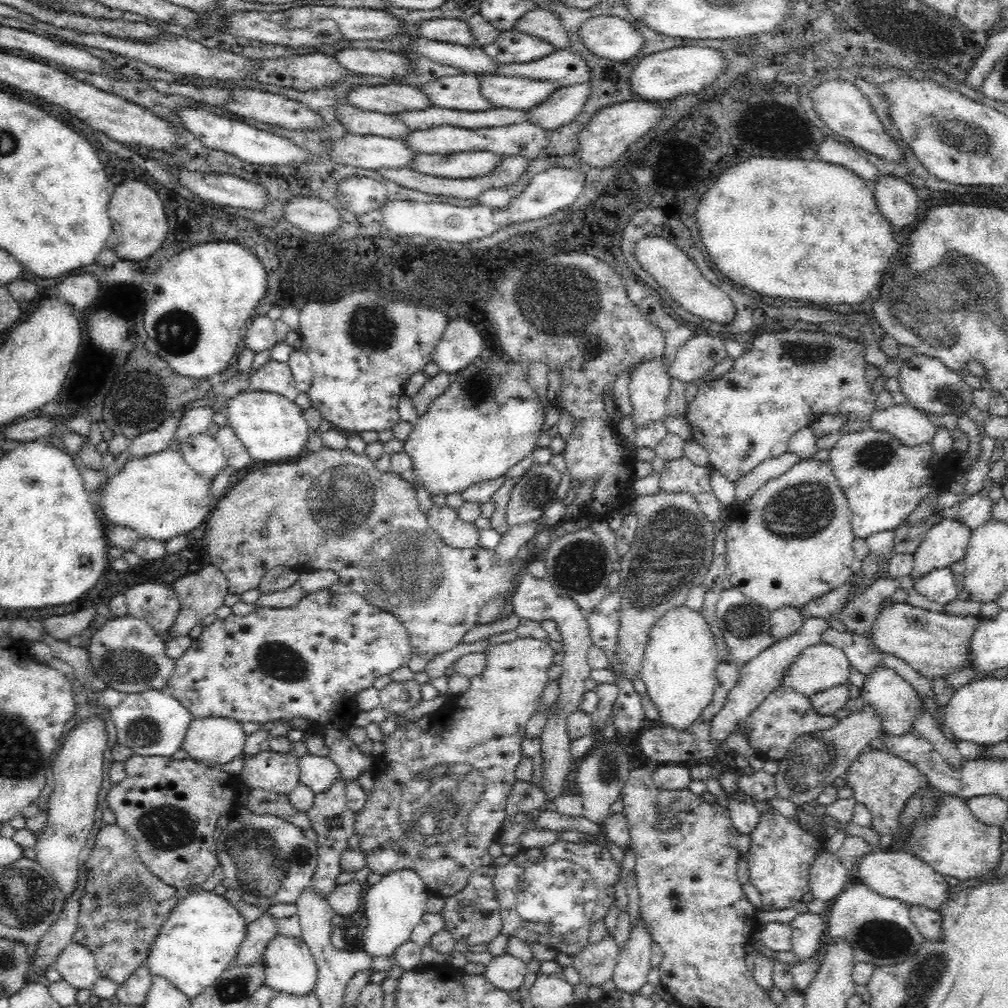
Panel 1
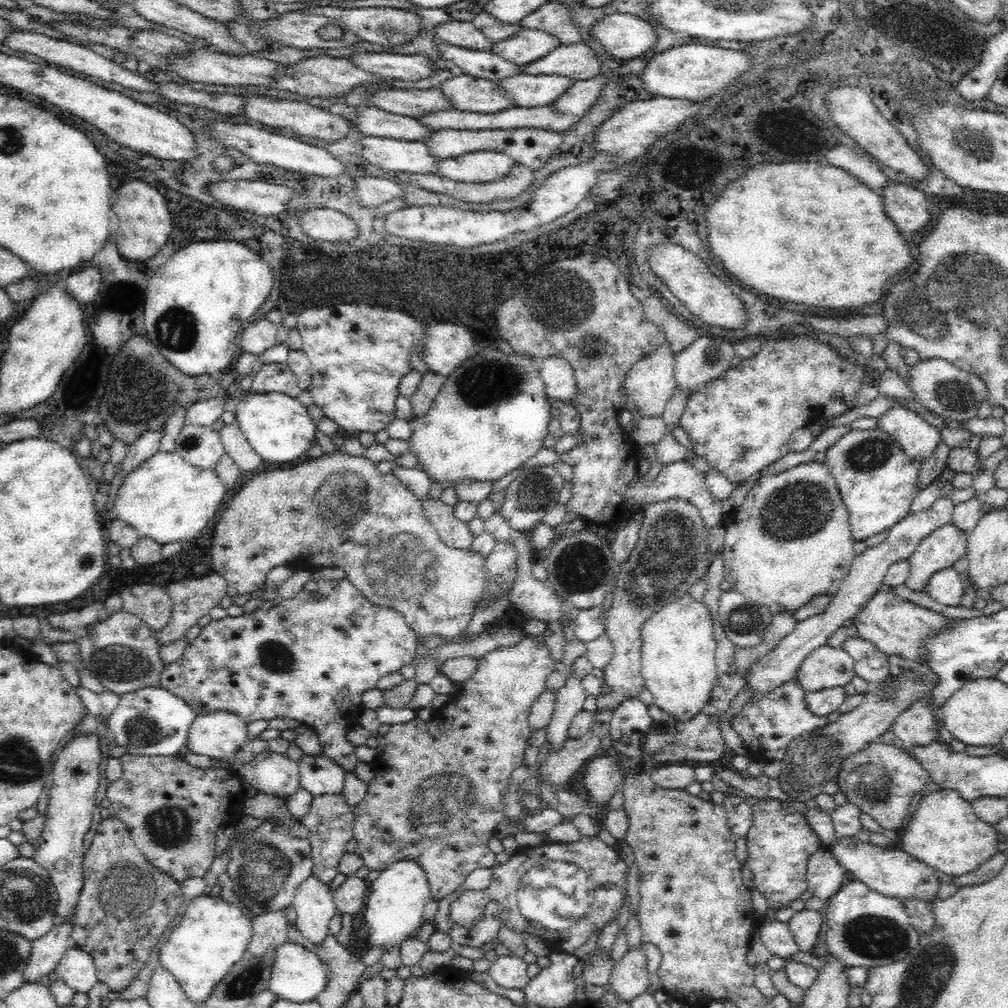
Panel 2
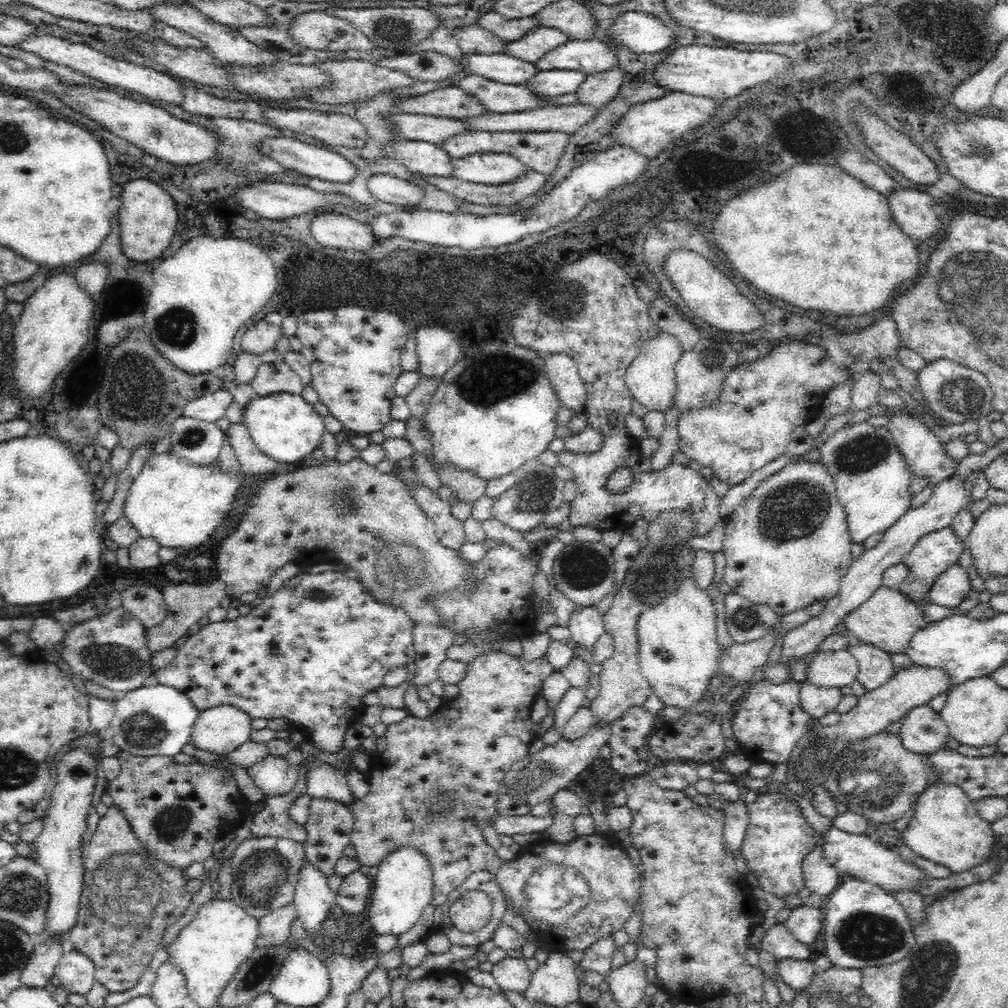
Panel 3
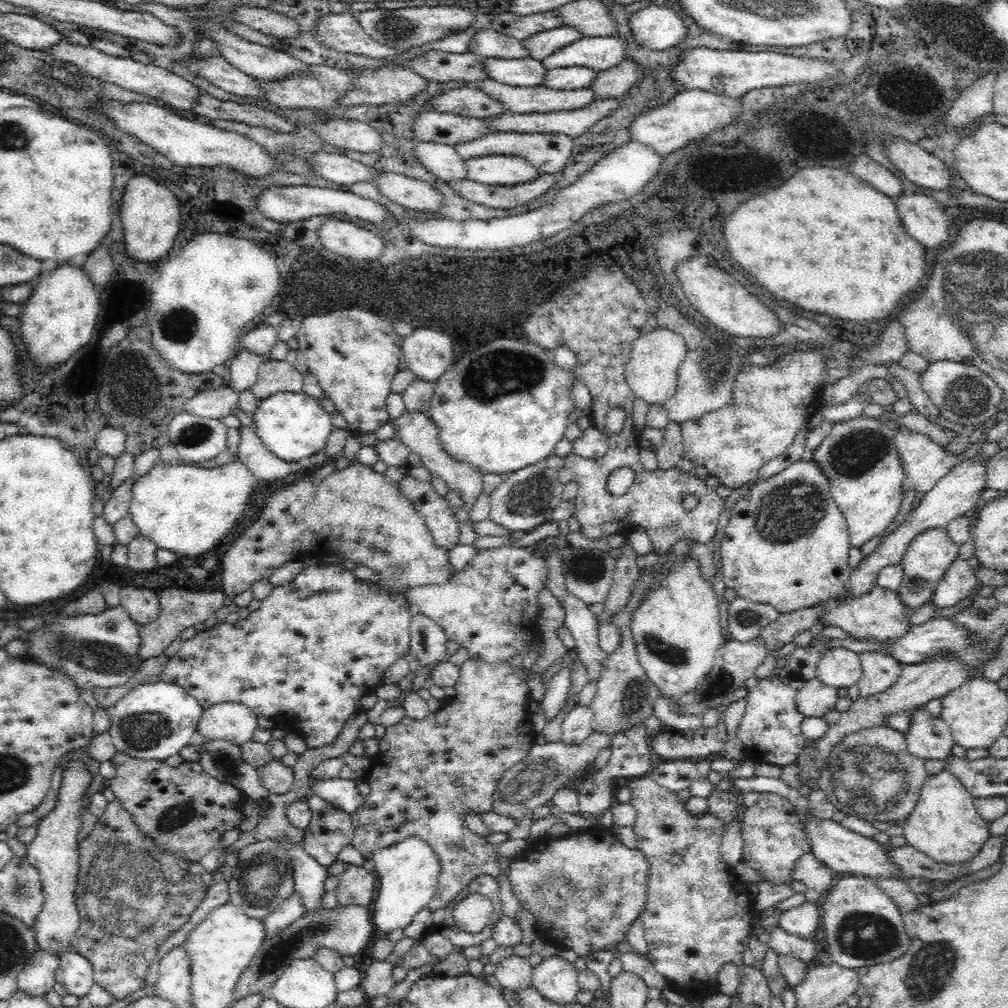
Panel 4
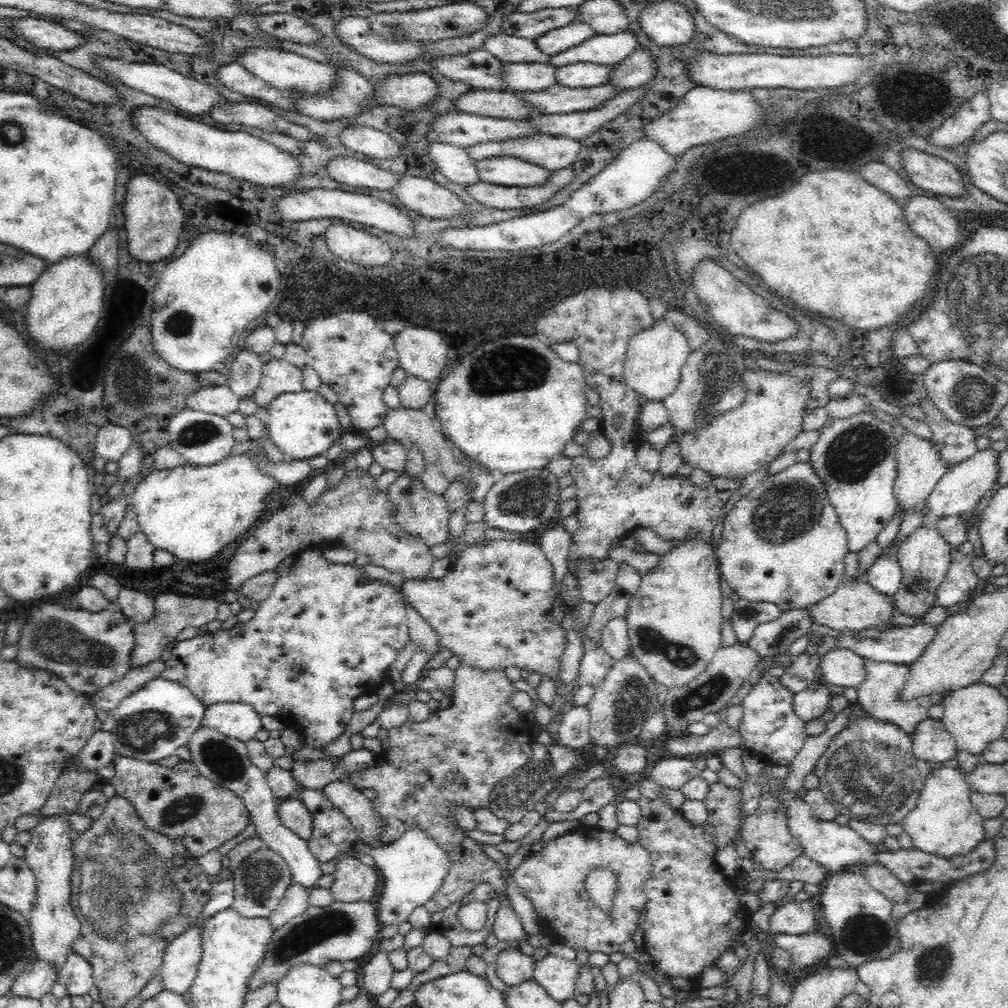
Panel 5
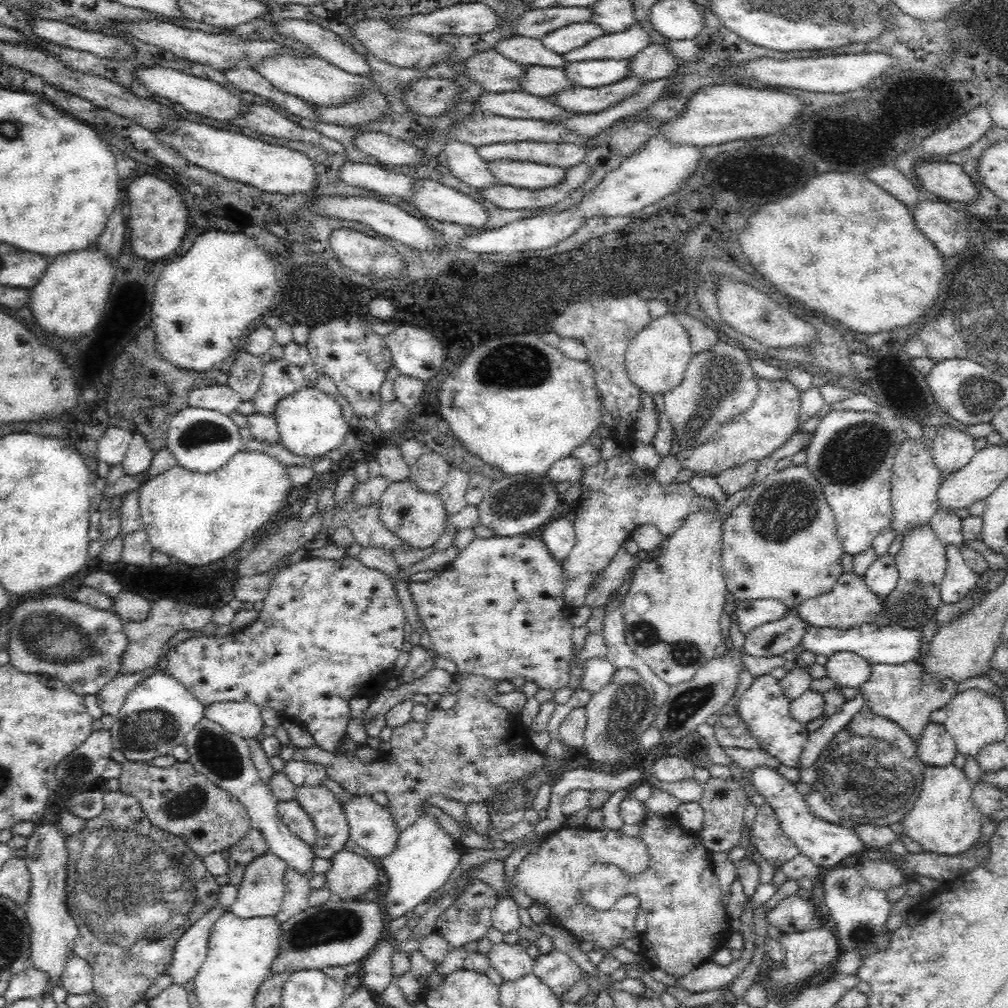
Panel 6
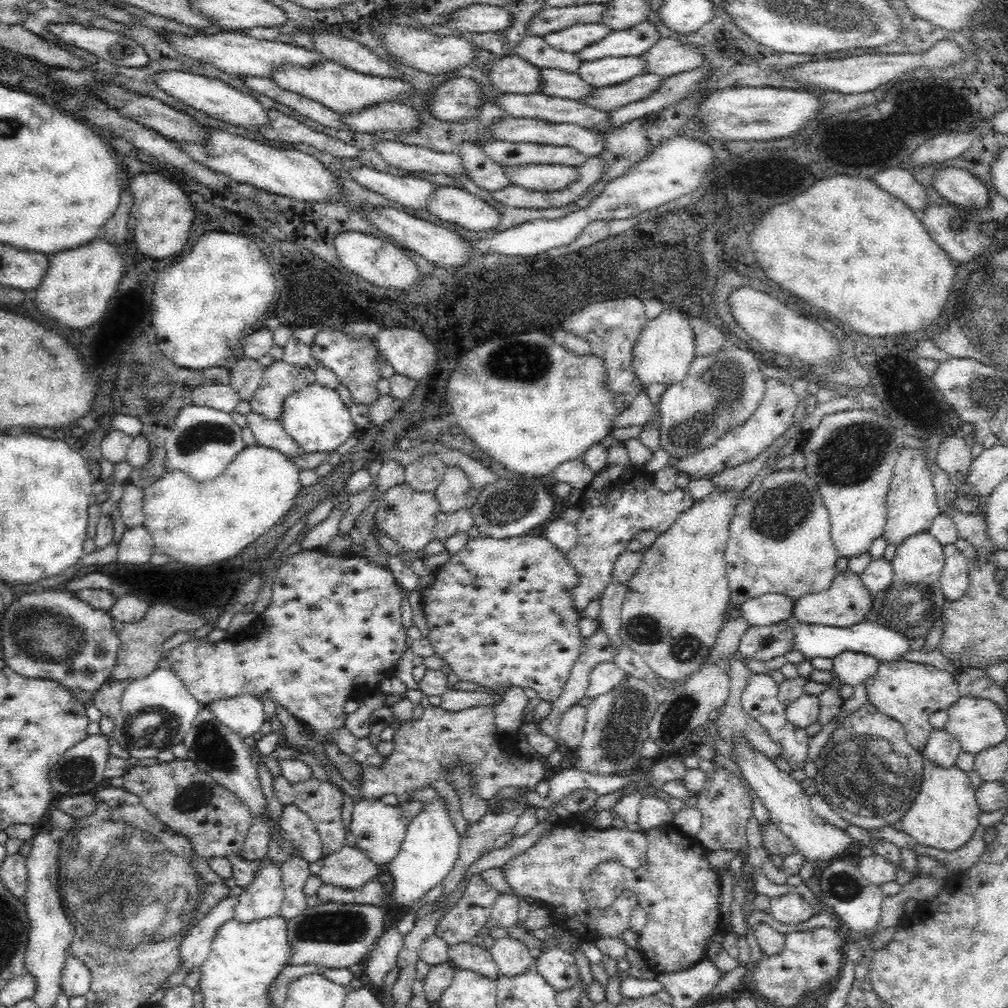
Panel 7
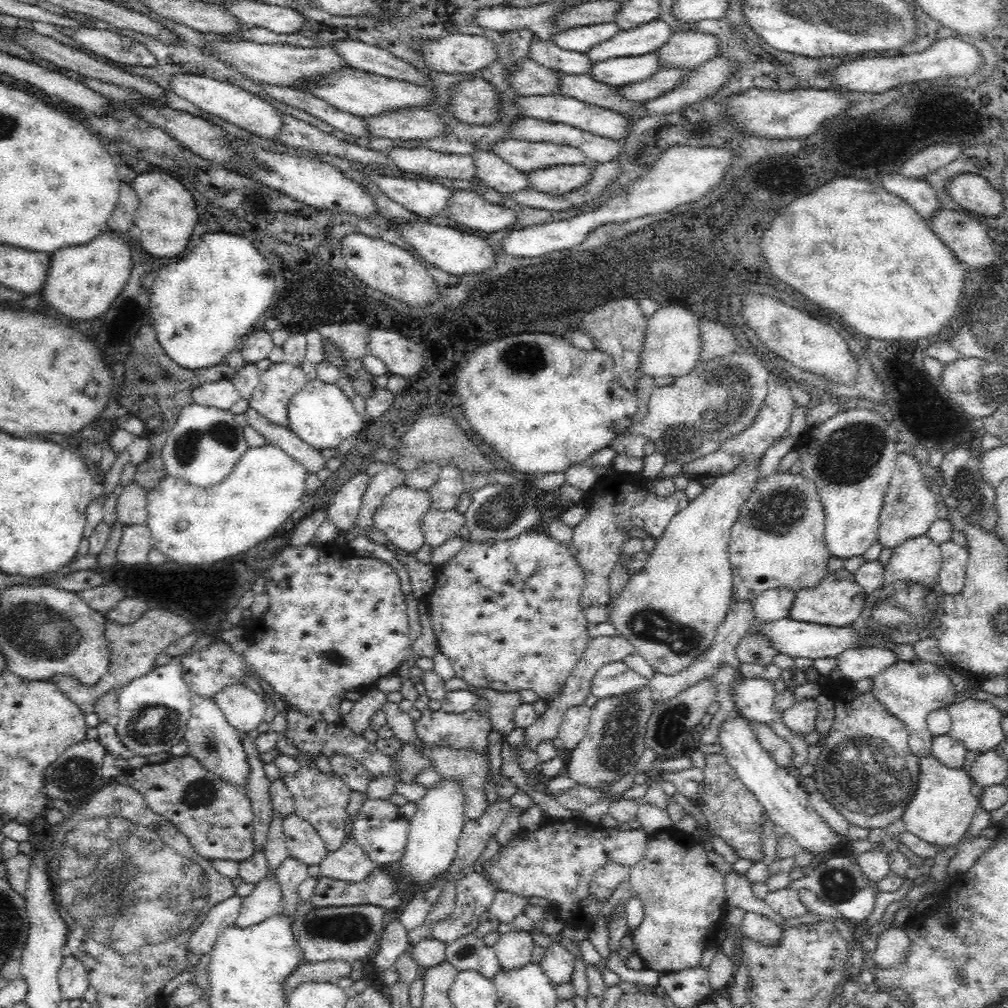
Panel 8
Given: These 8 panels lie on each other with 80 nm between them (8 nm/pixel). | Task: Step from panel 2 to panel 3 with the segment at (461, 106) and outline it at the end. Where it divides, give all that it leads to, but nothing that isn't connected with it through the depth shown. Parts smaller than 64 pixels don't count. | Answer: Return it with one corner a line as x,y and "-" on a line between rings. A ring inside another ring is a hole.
472,74
466,75
458,84
450,86
461,90
469,98
478,100
488,113
502,114
506,112
522,112
530,108
540,108
554,104
574,104
576,94
564,94
552,100
531,96
525,86
498,83

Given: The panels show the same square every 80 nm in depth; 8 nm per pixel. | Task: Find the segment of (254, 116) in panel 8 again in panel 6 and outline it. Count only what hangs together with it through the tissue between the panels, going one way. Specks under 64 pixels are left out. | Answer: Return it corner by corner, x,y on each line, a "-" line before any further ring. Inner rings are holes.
142,67
133,71
133,78
144,86
149,92
171,100
174,104
183,106
188,111
194,111
196,114
202,114
212,118
212,120
231,120
235,118
242,110
247,107
249,102
241,100
240,97
232,95
229,90
210,80
196,76
189,76
188,73
179,72
165,67

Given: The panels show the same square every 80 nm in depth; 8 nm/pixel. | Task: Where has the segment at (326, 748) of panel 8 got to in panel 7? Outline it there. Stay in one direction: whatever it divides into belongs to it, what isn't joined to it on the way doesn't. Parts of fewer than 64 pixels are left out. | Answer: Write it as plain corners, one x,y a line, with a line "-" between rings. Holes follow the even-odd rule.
341,728
325,736
329,742
337,744
337,747
348,757
354,759
360,766
380,766
384,762
376,747
366,739
358,739
348,731

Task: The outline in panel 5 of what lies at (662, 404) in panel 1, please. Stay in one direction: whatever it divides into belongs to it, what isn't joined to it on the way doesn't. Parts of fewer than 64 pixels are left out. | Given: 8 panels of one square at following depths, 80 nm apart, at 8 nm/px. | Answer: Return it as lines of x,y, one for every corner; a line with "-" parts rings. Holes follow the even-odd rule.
658,319
652,328
644,329
630,339
623,366
626,385
648,401
663,401
676,390
680,380
680,368
691,351
682,331
670,320

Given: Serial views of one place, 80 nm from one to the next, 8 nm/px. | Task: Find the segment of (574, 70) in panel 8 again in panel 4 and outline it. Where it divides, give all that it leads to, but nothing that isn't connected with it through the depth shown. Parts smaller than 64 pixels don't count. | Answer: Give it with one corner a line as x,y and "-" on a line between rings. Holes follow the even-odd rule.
480,28
471,38
467,53
475,58
520,59
529,56
522,41
490,28

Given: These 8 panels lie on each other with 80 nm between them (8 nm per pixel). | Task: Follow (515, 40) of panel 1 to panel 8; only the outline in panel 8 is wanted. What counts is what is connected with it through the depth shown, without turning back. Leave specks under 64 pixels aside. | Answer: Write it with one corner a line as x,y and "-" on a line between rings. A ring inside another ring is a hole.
614,22
577,26
568,30
559,31
550,36
553,44
572,52
586,53
590,48
606,42
614,34
618,34
618,26

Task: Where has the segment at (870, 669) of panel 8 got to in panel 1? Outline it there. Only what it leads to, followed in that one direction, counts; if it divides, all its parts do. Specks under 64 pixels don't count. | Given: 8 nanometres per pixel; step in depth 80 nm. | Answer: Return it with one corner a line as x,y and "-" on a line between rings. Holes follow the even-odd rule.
820,642
818,644
814,644
814,646
802,648
802,652
798,655
799,656
796,656
795,662
792,662
792,665
788,666
788,669
784,672
781,682
778,683
776,688
784,688
784,686
787,686
788,688
795,689
796,692
800,693
800,695
810,698
812,695
818,694
823,690
848,682
848,666
850,666
850,664
844,654
844,651
839,648
832,646
831,644

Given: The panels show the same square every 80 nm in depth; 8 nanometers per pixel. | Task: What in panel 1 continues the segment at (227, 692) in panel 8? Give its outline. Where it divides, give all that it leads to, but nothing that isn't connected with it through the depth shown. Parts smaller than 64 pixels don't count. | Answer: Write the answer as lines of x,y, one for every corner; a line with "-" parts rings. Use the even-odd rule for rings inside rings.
229,717
192,719
180,748
190,759
215,766
243,756
244,731

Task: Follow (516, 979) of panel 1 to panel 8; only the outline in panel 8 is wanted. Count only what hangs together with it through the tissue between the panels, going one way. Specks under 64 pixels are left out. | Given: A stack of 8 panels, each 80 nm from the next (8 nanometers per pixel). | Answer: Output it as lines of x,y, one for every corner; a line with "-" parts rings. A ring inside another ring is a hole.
512,930
500,936
492,949
496,953
501,969
519,969
532,960
532,948
538,942
538,935
527,931

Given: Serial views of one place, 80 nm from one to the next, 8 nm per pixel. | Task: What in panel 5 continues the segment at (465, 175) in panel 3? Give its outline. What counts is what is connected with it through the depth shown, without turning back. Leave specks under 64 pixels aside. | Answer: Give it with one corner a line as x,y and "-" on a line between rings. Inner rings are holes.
492,156
474,160
478,180
507,187
528,187
544,184
552,172
520,158

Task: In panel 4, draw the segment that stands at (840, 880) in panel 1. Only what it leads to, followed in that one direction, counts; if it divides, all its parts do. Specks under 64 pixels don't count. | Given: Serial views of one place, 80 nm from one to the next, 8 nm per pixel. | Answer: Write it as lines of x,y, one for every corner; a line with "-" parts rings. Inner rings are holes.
811,852
803,854
794,867
792,876
802,881
807,888
814,888
823,893
833,883
836,873
824,863
821,863

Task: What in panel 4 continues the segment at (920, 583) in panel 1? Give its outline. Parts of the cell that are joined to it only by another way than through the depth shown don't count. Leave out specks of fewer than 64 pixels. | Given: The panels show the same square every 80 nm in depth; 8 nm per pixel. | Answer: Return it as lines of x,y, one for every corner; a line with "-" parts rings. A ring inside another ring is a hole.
956,560
944,574
932,594
931,603
939,609
957,606
962,600
972,596
977,577
970,570
967,561

